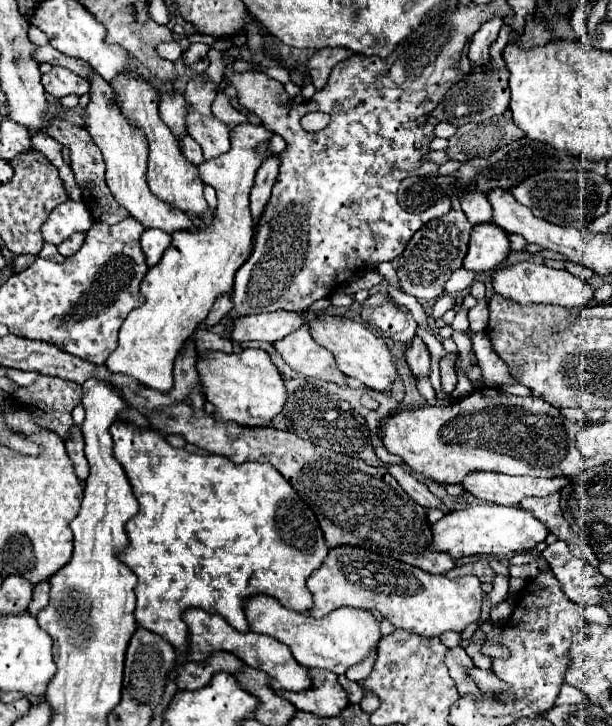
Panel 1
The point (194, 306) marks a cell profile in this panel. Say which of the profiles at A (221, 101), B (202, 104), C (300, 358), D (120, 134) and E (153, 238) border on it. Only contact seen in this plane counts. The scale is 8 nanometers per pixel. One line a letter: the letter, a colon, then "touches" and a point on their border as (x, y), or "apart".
A: touches (239, 123)
B: touches (225, 151)
C: apart
D: touches (184, 230)
E: touches (163, 253)

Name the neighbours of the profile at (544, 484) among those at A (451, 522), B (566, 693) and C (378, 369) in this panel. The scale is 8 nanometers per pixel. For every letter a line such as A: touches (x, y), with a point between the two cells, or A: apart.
A: touches (498, 504)
B: apart
C: apart

